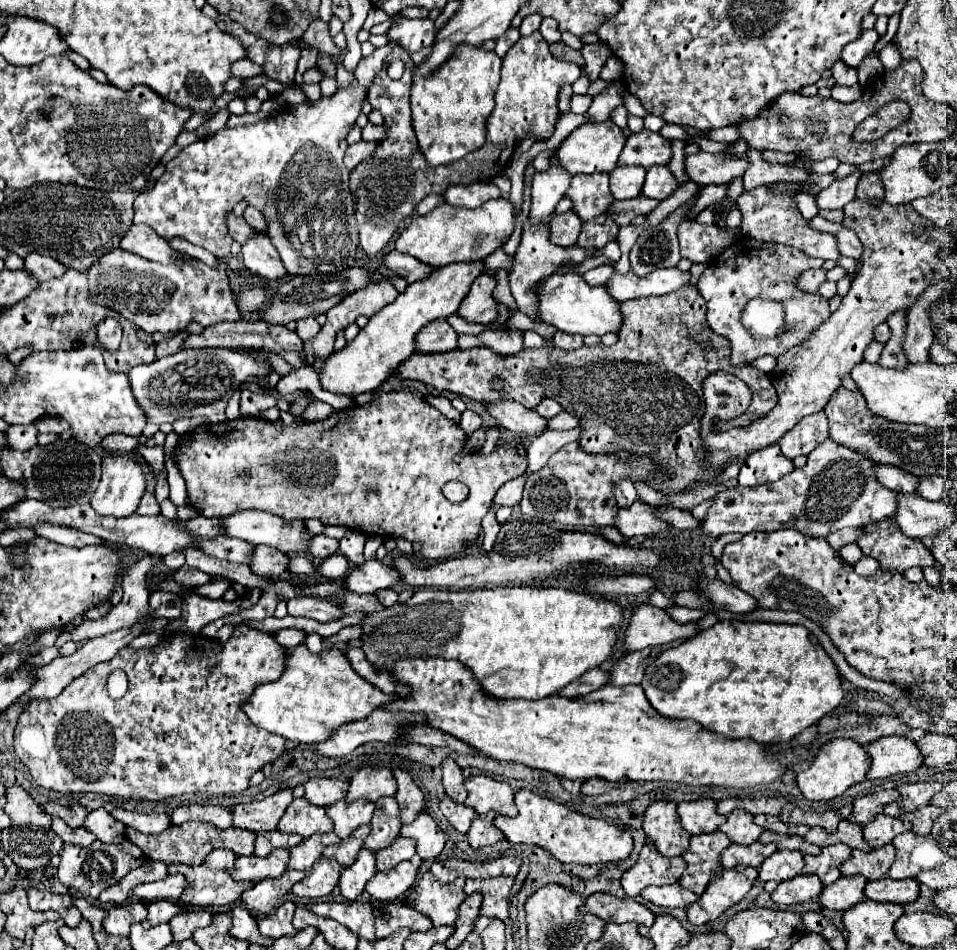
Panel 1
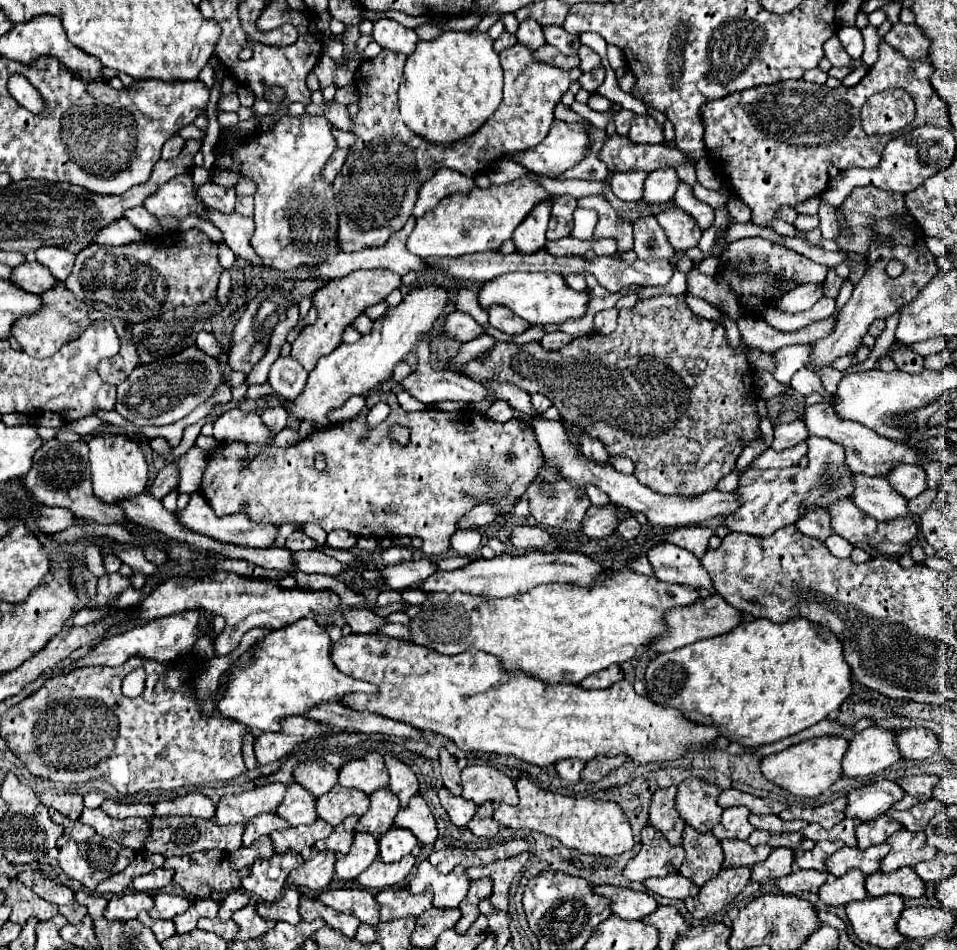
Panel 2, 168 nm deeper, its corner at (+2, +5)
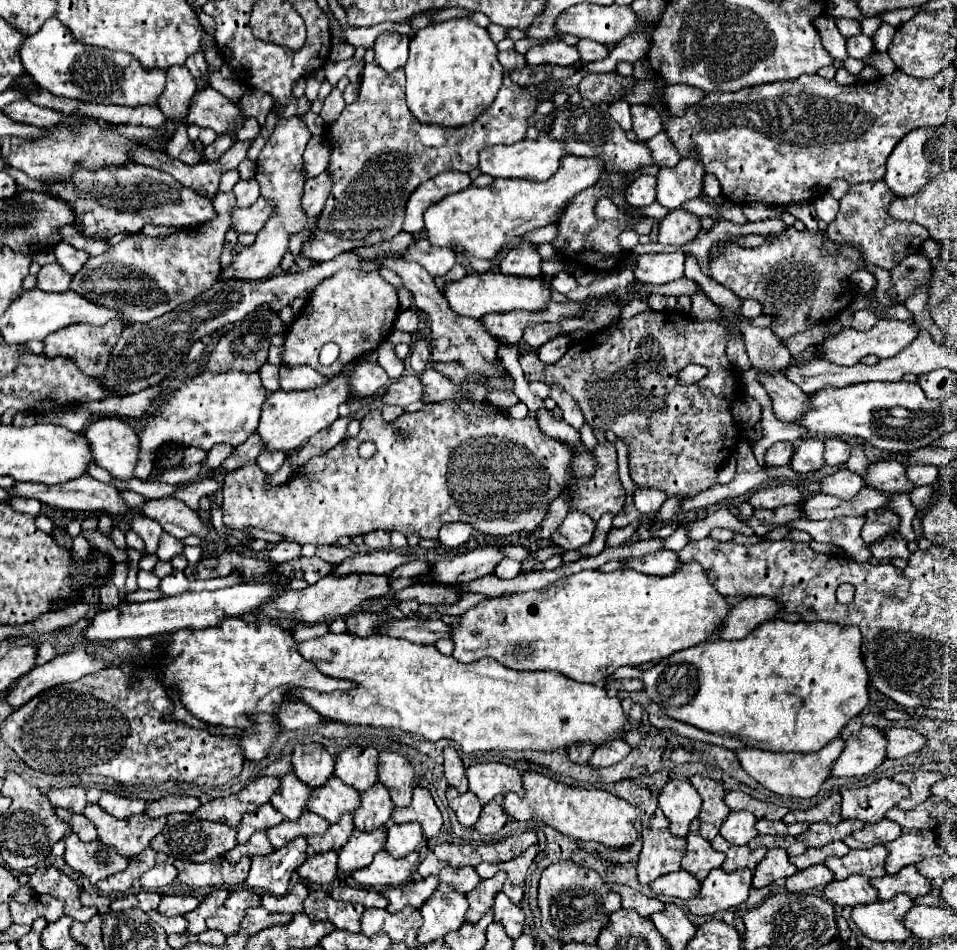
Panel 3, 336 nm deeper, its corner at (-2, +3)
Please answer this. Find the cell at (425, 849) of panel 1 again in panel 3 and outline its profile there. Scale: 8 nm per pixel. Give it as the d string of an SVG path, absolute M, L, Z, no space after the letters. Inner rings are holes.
M415 786L413 788L413 798L411 804L405 808L395 808L391 814L391 820L395 824L405 824L405 822L419 822L423 828L425 838L433 838L441 830L441 812L433 802L433 796L427 788Z

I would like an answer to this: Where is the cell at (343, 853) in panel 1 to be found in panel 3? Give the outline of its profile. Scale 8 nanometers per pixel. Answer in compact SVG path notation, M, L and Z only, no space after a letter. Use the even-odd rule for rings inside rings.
M343 814L339 822L331 824L323 836L307 836L307 844L313 846L315 852L339 850L353 832L353 814Z

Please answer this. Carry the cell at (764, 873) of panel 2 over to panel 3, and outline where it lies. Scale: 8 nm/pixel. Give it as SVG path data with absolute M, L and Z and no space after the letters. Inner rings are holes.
M773 848L765 854L765 858L757 864L753 872L753 888L765 888L779 878L789 878L797 872L797 868L789 862L789 856L781 848Z

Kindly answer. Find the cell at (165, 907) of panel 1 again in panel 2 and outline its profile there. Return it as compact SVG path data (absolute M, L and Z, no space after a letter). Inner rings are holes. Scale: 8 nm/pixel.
M155 894L155 906L149 910L151 918L171 920L173 916L185 912L189 908L189 900L183 896L171 896L171 894Z

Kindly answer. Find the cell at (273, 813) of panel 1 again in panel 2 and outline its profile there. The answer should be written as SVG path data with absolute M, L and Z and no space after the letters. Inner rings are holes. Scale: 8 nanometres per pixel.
M265 784L257 790L243 792L243 794L227 794L217 802L217 824L247 824L251 818L275 812L279 802L283 802L287 786L285 784Z

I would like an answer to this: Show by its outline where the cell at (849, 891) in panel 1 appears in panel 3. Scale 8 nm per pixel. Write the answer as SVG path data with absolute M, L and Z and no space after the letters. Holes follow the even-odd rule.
M849 876L843 882L833 880L831 884L825 886L823 892L831 904L851 908L859 904L871 904L877 900L877 890L869 884L869 878L865 876Z

